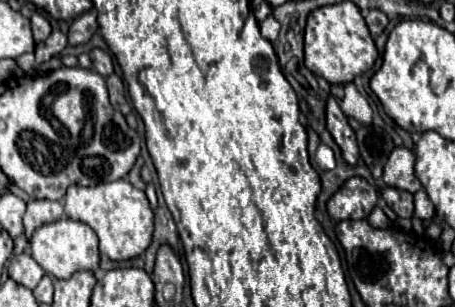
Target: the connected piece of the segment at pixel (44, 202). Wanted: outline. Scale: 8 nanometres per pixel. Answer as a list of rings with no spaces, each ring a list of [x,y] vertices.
[[[31,199],[27,203],[27,211],[23,215],[23,225],[25,225],[25,235],[31,237],[31,233],[43,225],[51,223],[55,219],[63,217],[63,205],[59,201],[49,201],[49,199]]]

